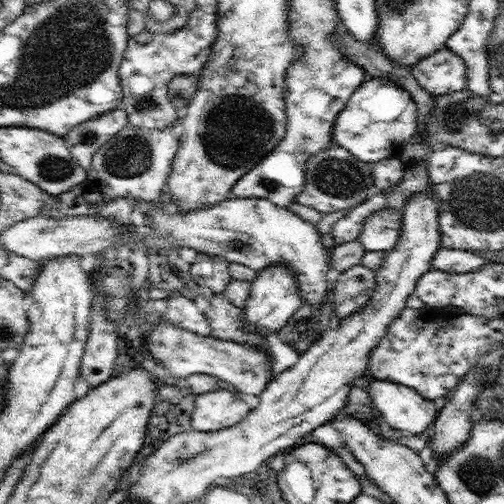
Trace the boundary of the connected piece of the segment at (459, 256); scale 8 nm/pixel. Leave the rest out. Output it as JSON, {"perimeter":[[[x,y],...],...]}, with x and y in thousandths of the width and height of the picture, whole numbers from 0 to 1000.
{"perimeter":[[[873,490],[861,506],[857,530],[867,536],[901,544],[923,544],[948,538],[956,528],[964,528],[970,516],[927,496],[901,496]]]}

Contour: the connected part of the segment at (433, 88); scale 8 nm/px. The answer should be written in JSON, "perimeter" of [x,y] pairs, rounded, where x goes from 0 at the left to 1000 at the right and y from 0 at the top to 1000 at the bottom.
{"perimeter":[[[887,95],[839,113],[813,139],[829,167],[861,192],[913,183],[929,169],[917,115]]]}

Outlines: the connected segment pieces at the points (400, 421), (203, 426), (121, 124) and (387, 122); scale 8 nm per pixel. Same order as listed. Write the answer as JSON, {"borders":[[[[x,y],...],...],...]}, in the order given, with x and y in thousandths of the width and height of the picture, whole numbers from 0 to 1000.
{"borders":[[[[740,748],[724,762],[760,833],[786,853],[833,861],[871,819],[859,796],[812,766]]],[[[450,772],[389,784],[381,815],[381,849],[417,857],[462,847],[496,817],[492,800]]],[[[238,210],[208,222],[175,242],[163,242],[125,272],[143,310],[175,337],[183,308],[218,274],[254,250],[254,224]]],[[[734,155],[710,171],[671,224],[659,256],[659,286],[687,294],[698,310],[726,323],[790,312],[831,256],[827,216],[823,196],[798,169],[766,155]]]]}

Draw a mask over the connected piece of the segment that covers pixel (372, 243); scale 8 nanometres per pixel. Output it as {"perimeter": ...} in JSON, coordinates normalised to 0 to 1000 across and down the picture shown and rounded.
{"perimeter":[[[758,413],[726,431],[710,476],[724,498],[768,500],[782,492],[798,456],[798,425],[790,415]]]}

